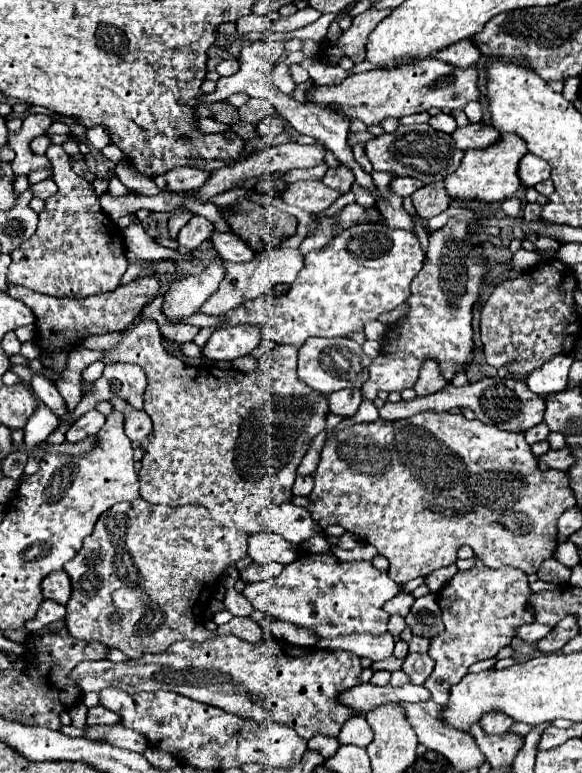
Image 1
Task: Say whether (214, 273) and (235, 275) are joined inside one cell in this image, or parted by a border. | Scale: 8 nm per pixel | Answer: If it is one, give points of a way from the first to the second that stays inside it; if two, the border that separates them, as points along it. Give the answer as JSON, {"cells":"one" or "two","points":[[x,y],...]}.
{"cells":"two","points":[[199,311],[200,307],[209,299],[209,296],[212,296],[218,290],[219,284],[224,280],[226,274],[224,265],[225,261]]}

